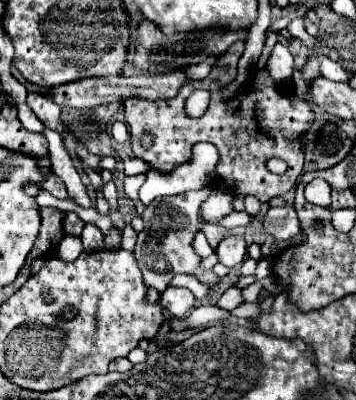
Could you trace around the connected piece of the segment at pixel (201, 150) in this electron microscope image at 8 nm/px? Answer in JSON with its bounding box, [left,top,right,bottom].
[140,143,218,207]

